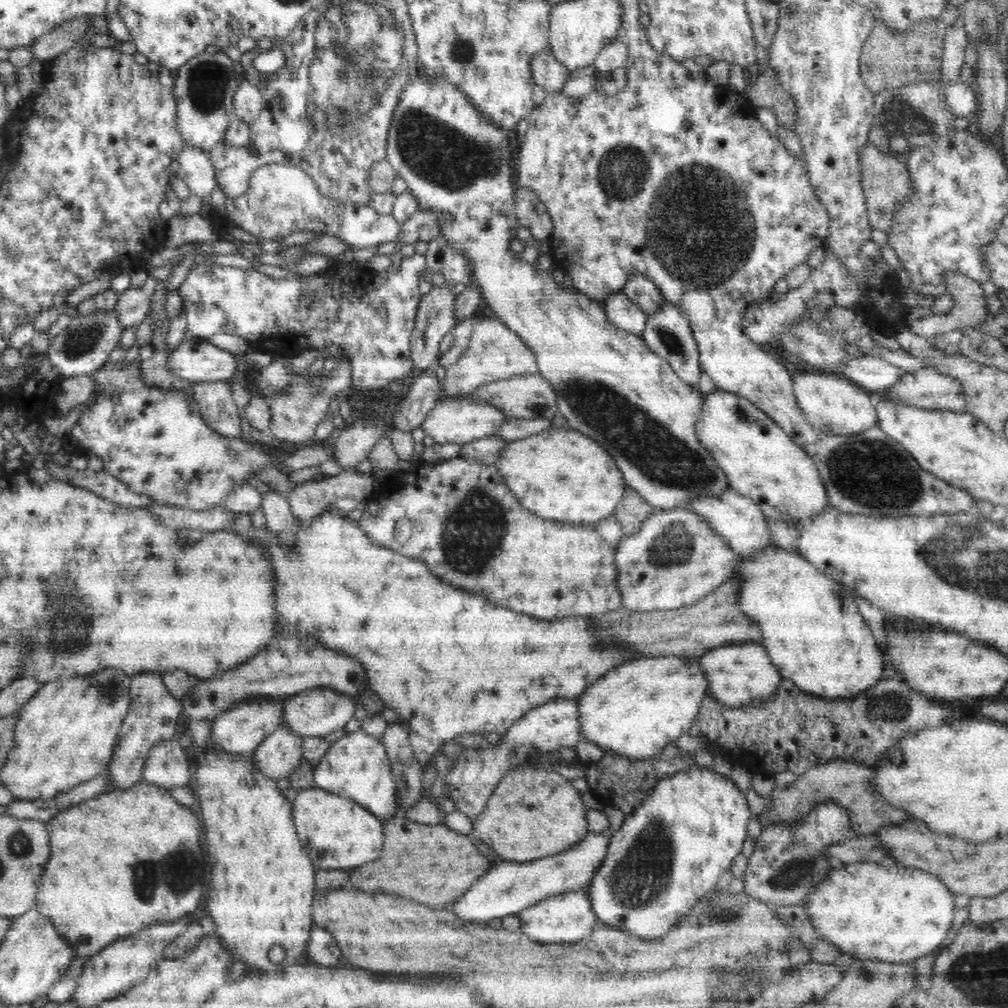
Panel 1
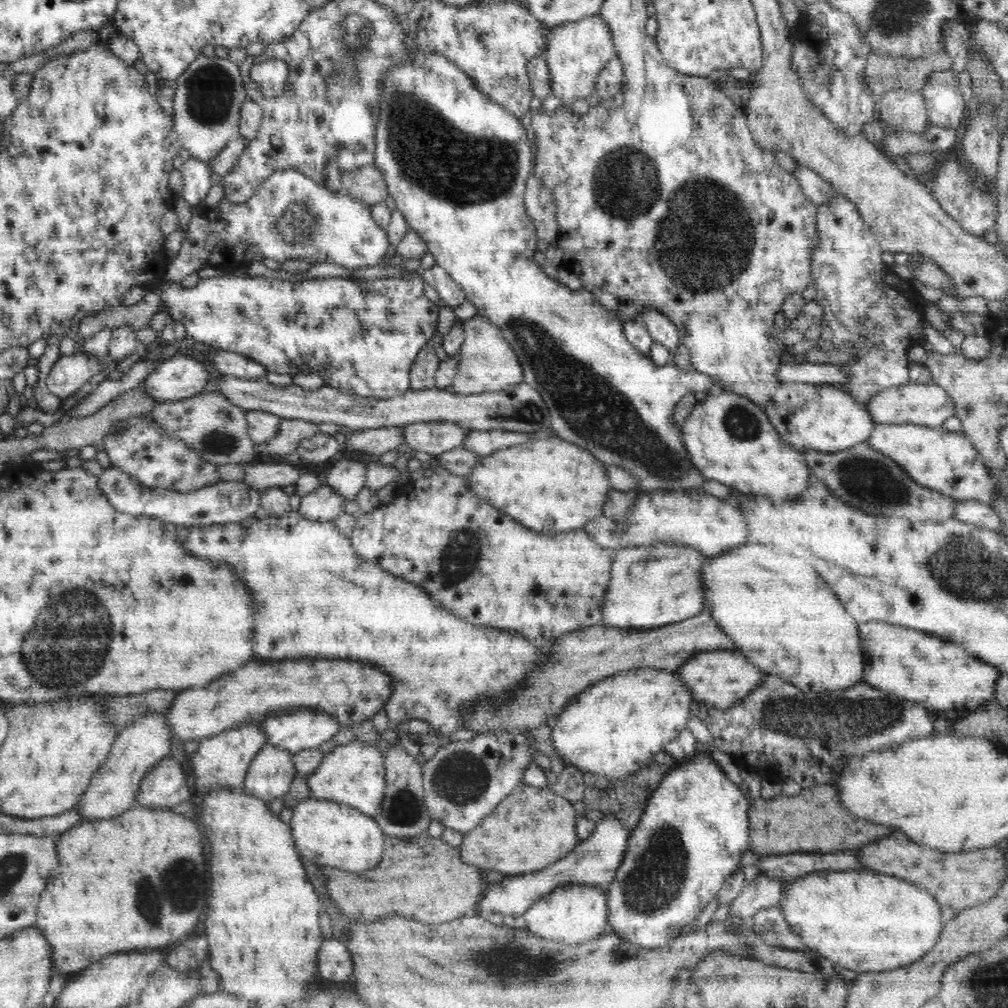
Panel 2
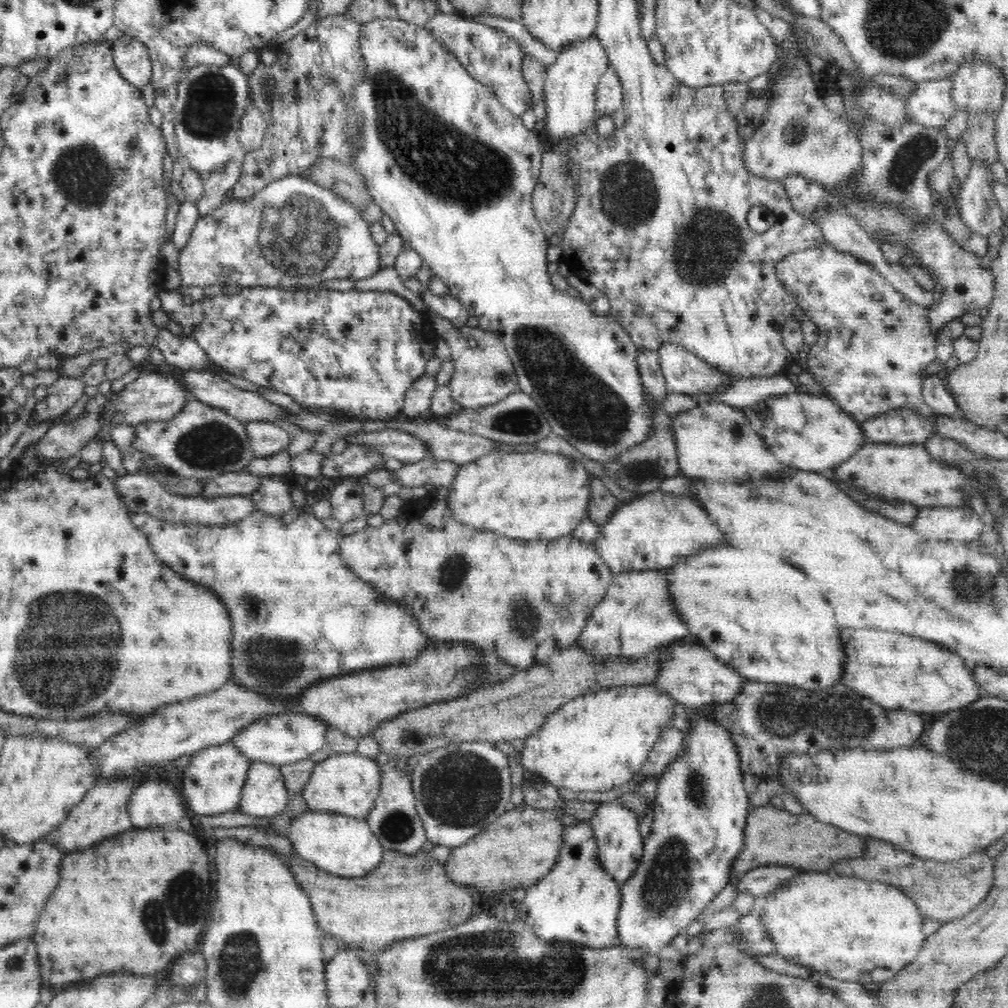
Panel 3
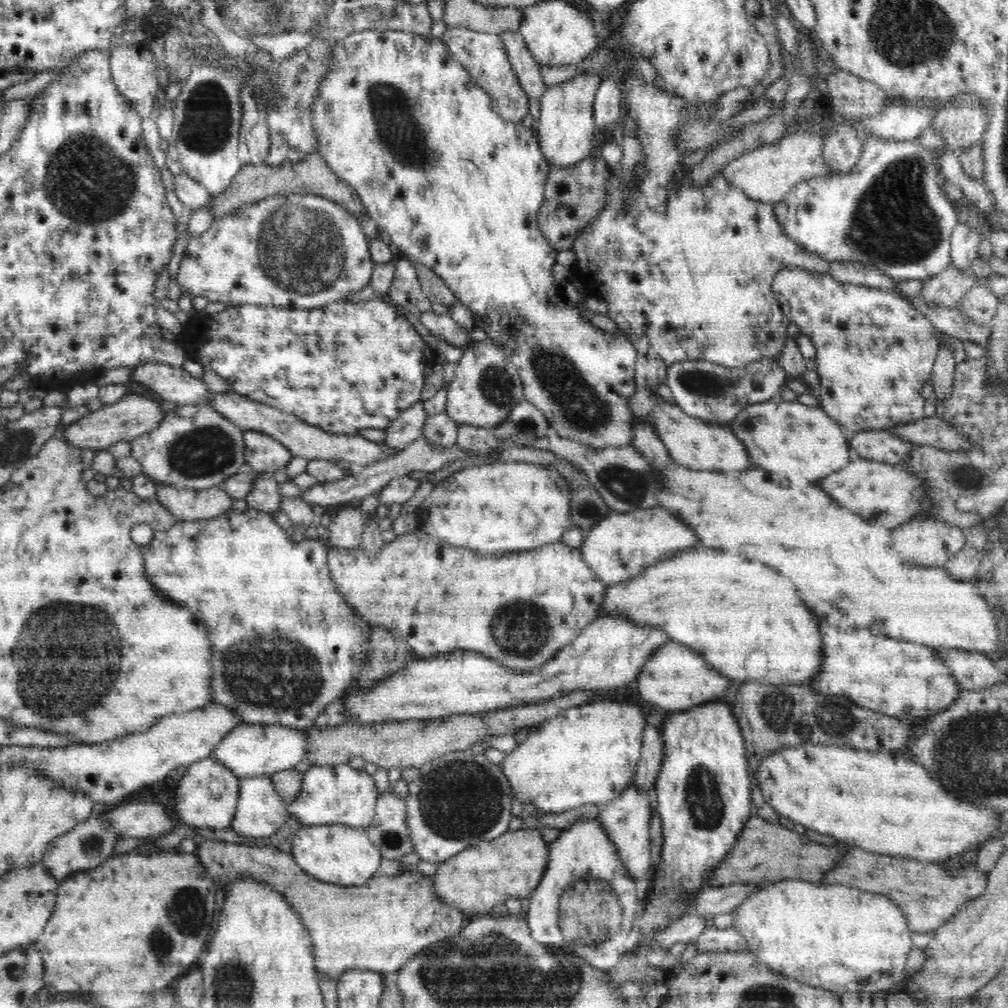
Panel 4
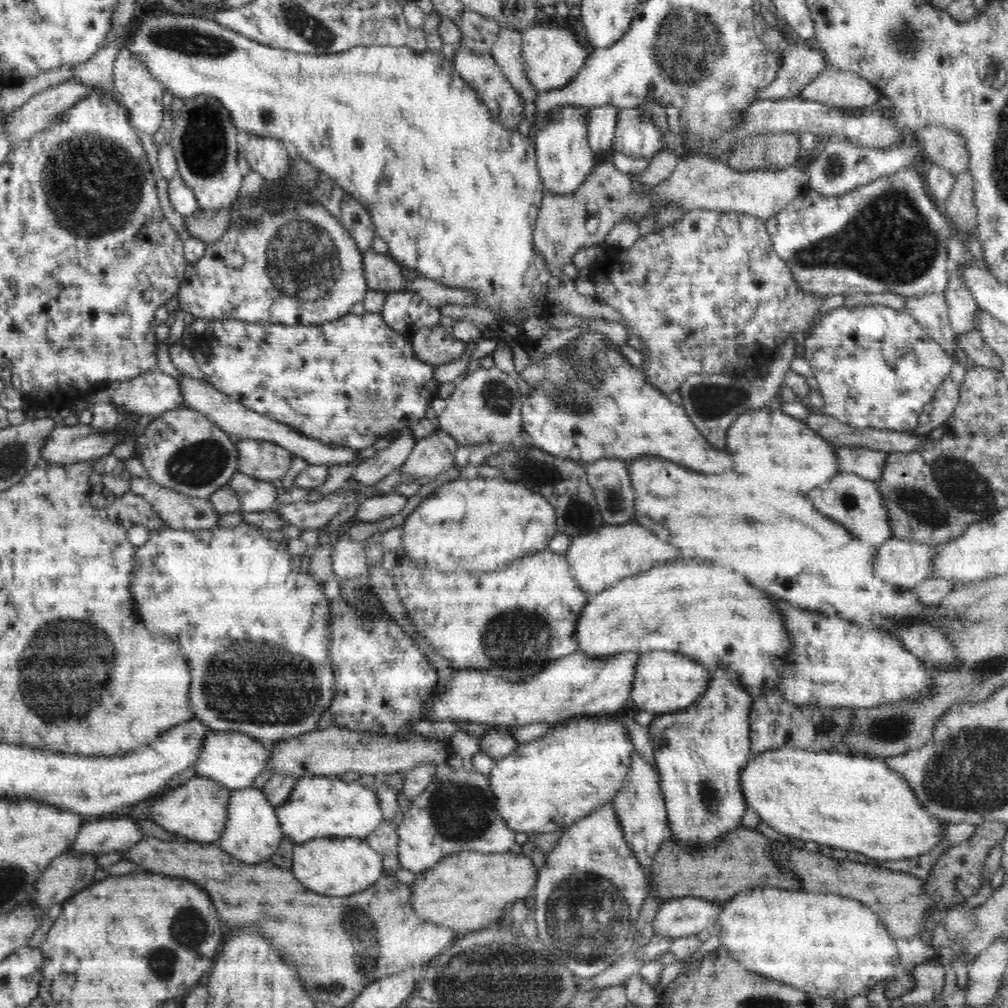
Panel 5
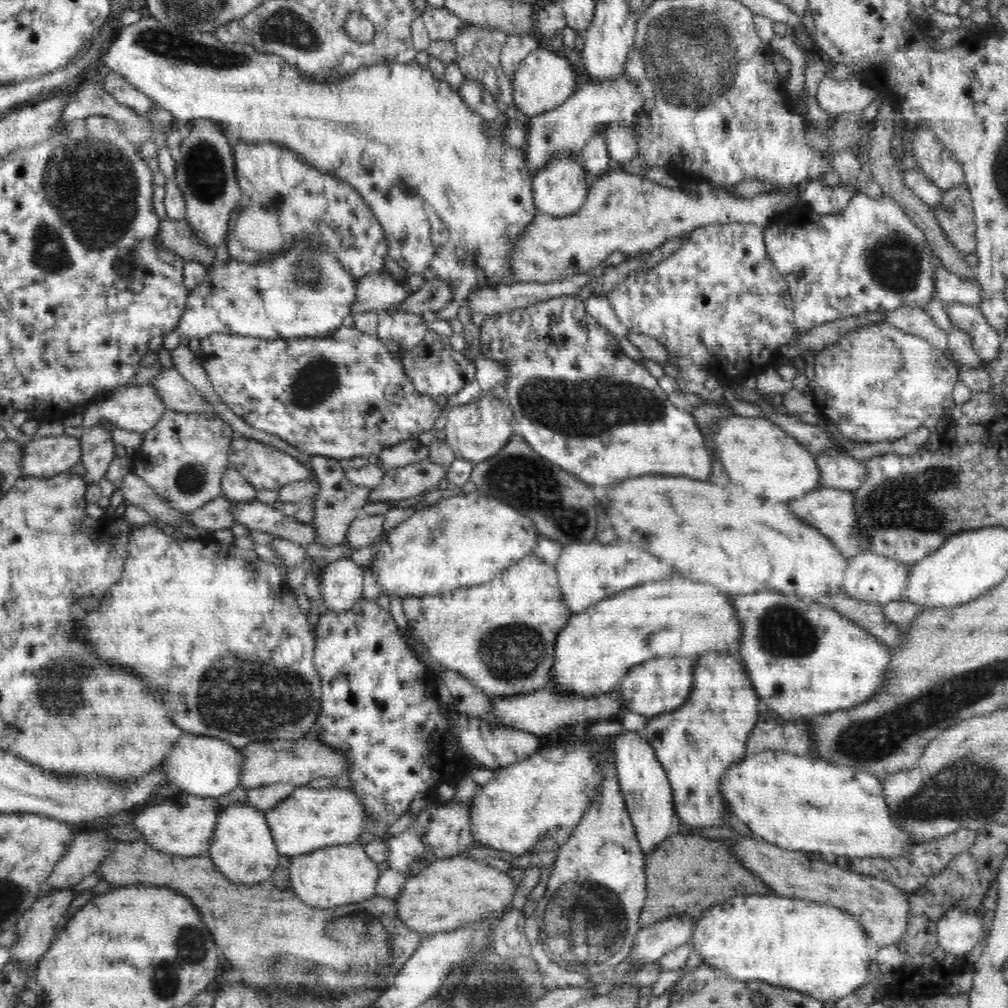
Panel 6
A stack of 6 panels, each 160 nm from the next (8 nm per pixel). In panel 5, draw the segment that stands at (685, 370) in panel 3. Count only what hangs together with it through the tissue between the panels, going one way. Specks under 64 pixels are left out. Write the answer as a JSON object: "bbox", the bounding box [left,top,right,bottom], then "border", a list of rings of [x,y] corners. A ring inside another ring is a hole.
{"bbox":[678,339,796,449],"border":[[[789,339],[785,347],[779,347],[774,352],[768,362],[768,374],[764,378],[754,377],[750,380],[745,376],[694,373],[686,376],[681,382],[678,392],[682,398],[682,406],[699,432],[714,449],[726,449],[728,428],[738,418],[738,415],[769,406],[769,403],[778,397],[782,380],[789,371],[790,362],[796,356],[792,340]]]}

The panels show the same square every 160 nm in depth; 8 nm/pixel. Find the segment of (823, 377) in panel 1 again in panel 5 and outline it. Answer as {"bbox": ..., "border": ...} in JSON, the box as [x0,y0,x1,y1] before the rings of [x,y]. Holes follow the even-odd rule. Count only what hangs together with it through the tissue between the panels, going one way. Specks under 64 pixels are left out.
{"bbox":[726,406,840,493],"border":[[[769,406],[738,415],[728,428],[726,440],[734,472],[760,478],[760,482],[787,492],[807,493],[840,473],[832,444],[810,429],[808,423]]]}

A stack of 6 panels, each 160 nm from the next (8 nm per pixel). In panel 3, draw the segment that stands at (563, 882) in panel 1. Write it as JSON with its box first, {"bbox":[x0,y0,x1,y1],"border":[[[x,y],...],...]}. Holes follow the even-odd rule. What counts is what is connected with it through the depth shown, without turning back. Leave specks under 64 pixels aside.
{"bbox":[588,801,644,883],"border":[[[617,801],[602,803],[594,816],[588,820],[594,829],[597,844],[598,860],[601,867],[620,883],[627,881],[637,870],[641,861],[644,838],[640,833],[640,818],[629,808]]]}

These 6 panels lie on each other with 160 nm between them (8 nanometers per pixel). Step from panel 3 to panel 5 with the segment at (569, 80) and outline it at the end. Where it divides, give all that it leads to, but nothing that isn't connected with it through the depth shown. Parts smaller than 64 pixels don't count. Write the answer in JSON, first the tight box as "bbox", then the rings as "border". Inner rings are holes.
{"bbox":[535,105,595,193],"border":[[[570,105],[551,110],[549,119],[537,132],[535,153],[543,193],[573,193],[592,172],[595,156],[588,141],[588,114],[586,109]]]}

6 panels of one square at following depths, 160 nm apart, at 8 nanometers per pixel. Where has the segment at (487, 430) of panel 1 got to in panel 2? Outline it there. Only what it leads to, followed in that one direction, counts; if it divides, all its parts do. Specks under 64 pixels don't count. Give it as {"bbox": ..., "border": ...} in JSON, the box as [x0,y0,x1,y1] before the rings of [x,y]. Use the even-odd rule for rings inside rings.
{"bbox":[402,421,470,457],"border":[[[448,421],[415,422],[402,428],[402,437],[413,448],[412,452],[427,452],[436,457],[462,447],[470,431]]]}

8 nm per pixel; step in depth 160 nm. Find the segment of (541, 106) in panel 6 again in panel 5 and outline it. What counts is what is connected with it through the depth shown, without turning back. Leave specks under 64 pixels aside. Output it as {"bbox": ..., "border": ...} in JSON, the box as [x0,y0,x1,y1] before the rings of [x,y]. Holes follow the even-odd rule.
{"bbox":[520,17,588,94],"border":[[[540,17],[534,26],[526,28],[520,34],[522,34],[521,49],[525,72],[530,85],[536,89],[536,94],[565,87],[582,70],[588,50],[568,30],[566,21],[560,18],[545,20]]]}

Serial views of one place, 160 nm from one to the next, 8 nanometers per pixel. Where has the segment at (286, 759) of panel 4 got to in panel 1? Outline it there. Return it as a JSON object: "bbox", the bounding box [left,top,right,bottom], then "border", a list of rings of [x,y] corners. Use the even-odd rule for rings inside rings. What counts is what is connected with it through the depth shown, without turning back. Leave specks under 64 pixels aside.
{"bbox":[282,689,358,738],"border":[[[310,689],[295,694],[284,700],[282,708],[282,725],[304,738],[307,736],[324,737],[331,732],[342,729],[354,717],[358,702],[348,695],[334,689]]]}

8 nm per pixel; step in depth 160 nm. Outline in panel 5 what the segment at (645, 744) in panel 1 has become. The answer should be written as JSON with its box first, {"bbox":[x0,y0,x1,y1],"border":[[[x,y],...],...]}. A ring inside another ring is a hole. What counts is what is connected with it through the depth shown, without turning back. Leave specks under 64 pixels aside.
{"bbox":[489,715,635,834],"border":[[[612,715],[557,722],[545,735],[519,744],[510,756],[496,761],[489,774],[494,805],[514,834],[566,829],[594,809],[613,802],[635,751],[624,721]]]}

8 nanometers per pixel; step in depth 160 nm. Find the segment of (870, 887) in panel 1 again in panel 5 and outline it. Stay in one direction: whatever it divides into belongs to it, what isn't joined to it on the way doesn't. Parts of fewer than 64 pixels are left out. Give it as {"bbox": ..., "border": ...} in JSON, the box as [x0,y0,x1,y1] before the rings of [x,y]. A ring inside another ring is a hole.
{"bbox":[716,887,900,1003],"border":[[[754,887],[750,890],[740,891],[729,899],[723,906],[722,912],[716,924],[719,925],[719,936],[721,936],[722,948],[731,955],[741,966],[744,966],[749,972],[770,978],[771,980],[782,982],[790,986],[794,986],[808,995],[816,995],[823,998],[830,998],[843,1003],[858,995],[867,995],[879,983],[883,981],[890,982],[893,977],[898,976],[900,972],[899,953],[896,949],[896,938],[890,935],[890,931],[886,929],[884,921],[878,918],[878,914],[862,902],[848,897],[842,897],[837,894],[814,894],[804,891],[784,890],[772,887]]]}

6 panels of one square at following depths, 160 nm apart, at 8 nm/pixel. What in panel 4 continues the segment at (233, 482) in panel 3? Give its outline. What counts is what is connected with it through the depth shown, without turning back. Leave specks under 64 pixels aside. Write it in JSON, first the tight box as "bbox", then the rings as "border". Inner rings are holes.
{"bbox":[157,485,234,522],"border":[[[169,485],[157,490],[157,501],[174,516],[176,522],[218,518],[231,510],[234,502],[222,486],[189,490]]]}

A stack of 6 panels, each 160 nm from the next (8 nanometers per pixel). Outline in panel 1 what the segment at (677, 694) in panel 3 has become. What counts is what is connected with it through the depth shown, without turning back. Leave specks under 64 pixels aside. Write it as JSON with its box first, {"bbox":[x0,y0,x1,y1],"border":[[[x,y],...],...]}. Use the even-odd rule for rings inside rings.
{"bbox":[698,643,784,707],"border":[[[762,643],[714,647],[699,657],[698,663],[706,673],[709,696],[729,707],[748,706],[754,700],[769,700],[784,679],[772,665],[770,655]]]}

